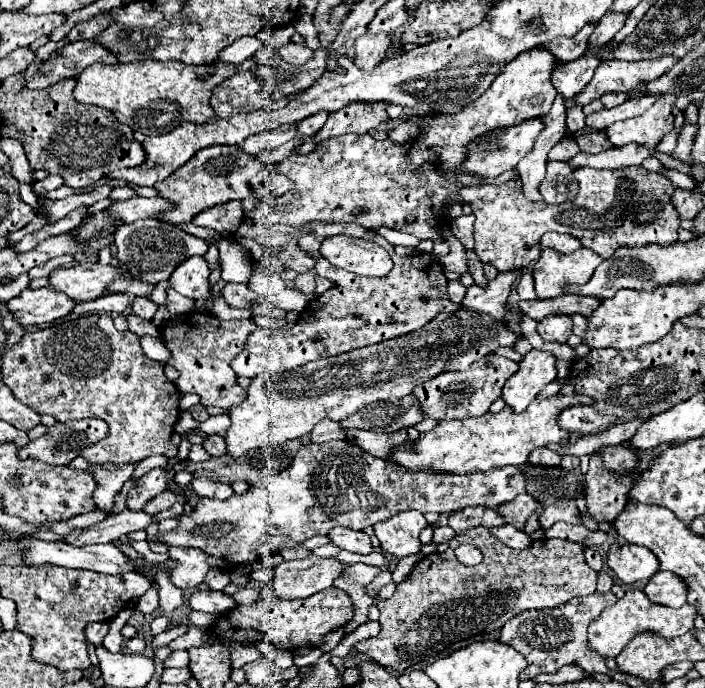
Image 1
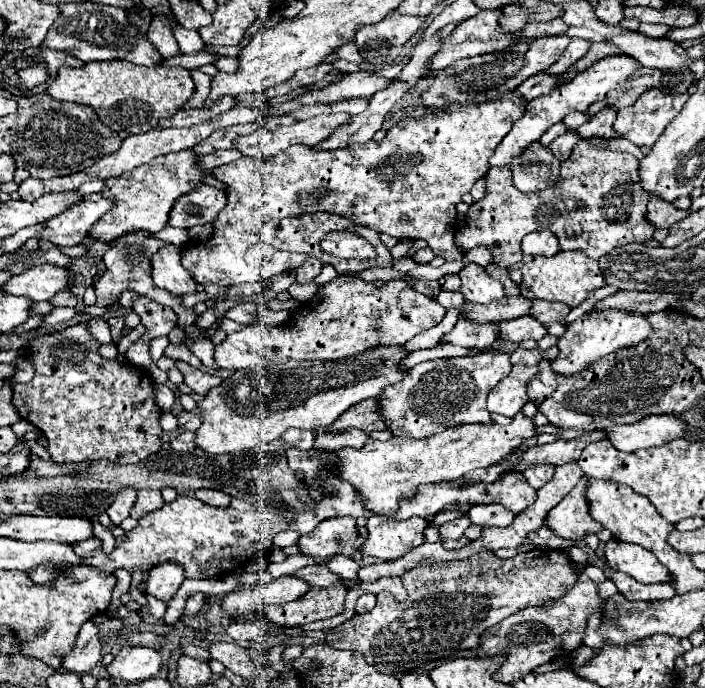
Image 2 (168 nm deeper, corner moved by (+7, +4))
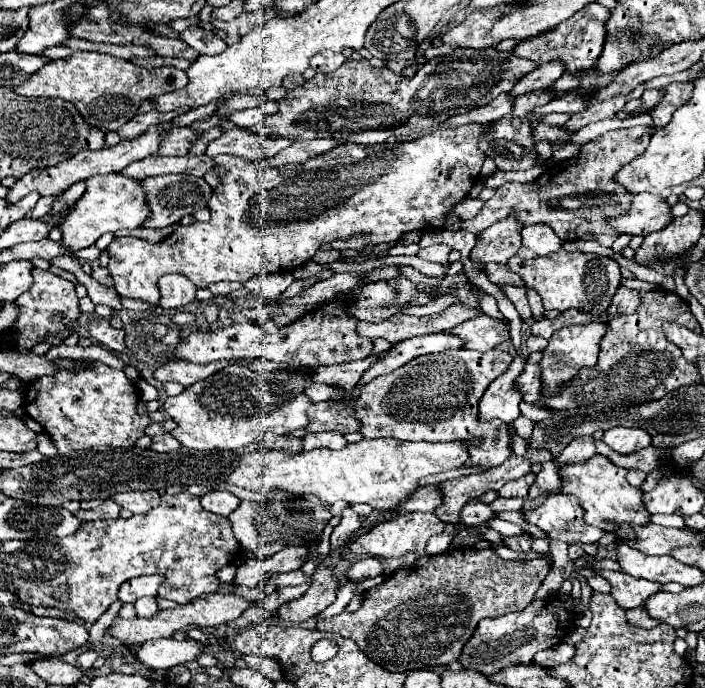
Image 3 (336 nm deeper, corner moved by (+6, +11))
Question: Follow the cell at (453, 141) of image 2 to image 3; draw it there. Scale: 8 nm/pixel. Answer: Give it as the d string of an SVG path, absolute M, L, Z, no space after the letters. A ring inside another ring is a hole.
M467 123L461 127L439 127L433 133L427 133L419 139L413 141L399 141L395 145L389 147L389 143L381 143L381 145L359 145L359 143L343 143L331 151L325 151L301 165L285 165L285 167L263 167L263 163L259 161L247 161L235 155L217 155L213 157L215 161L215 173L221 177L221 185L215 189L215 195L209 199L209 211L211 211L211 219L207 223L199 223L195 221L193 225L187 227L179 227L177 231L173 231L165 241L161 243L149 243L137 237L121 237L115 239L107 251L109 251L109 265L107 269L113 275L115 281L115 289L119 295L123 297L135 297L145 301L147 305L151 305L153 309L157 309L160 300L160 292L157 285L157 279L165 273L183 273L185 277L189 277L195 285L207 287L213 281L237 281L237 283L245 283L257 275L265 275L265 273L277 273L277 271L293 271L297 267L301 267L303 263L307 263L325 243L337 239L337 237L351 237L355 233L369 233L371 235L371 243L393 243L395 239L399 239L403 233L409 231L435 231L435 229L443 229L445 221L447 221L447 213L453 209L455 203L459 203L461 199L465 199L469 195L469 191L473 189L473 185L479 179L479 171L483 167L485 161L485 153L479 149L479 141L489 135L493 131L493 123Z

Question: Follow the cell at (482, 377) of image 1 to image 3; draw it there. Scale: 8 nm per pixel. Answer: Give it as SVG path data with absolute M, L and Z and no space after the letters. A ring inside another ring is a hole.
M449 349L441 353L431 353L431 355L421 355L407 365L401 365L389 375L381 375L373 379L371 383L361 387L361 395L357 397L357 419L361 419L363 427L361 433L365 439L379 439L379 437L393 437L393 439L405 439L405 441L475 441L479 439L481 445L473 449L469 447L469 465L481 465L483 469L491 469L501 465L509 455L509 433L507 433L507 423L493 419L493 421L481 421L479 419L479 399L483 397L485 389L489 387L495 377L505 373L509 369L513 357L501 349L491 349L491 351L469 351L469 349Z

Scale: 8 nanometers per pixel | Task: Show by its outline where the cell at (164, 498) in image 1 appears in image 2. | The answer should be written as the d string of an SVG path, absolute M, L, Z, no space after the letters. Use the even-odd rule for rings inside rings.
M140 490L138 492L138 498L136 498L136 504L132 506L130 516L136 518L136 520L140 520L146 514L158 510L160 506L164 506L164 500L160 496L160 490Z

